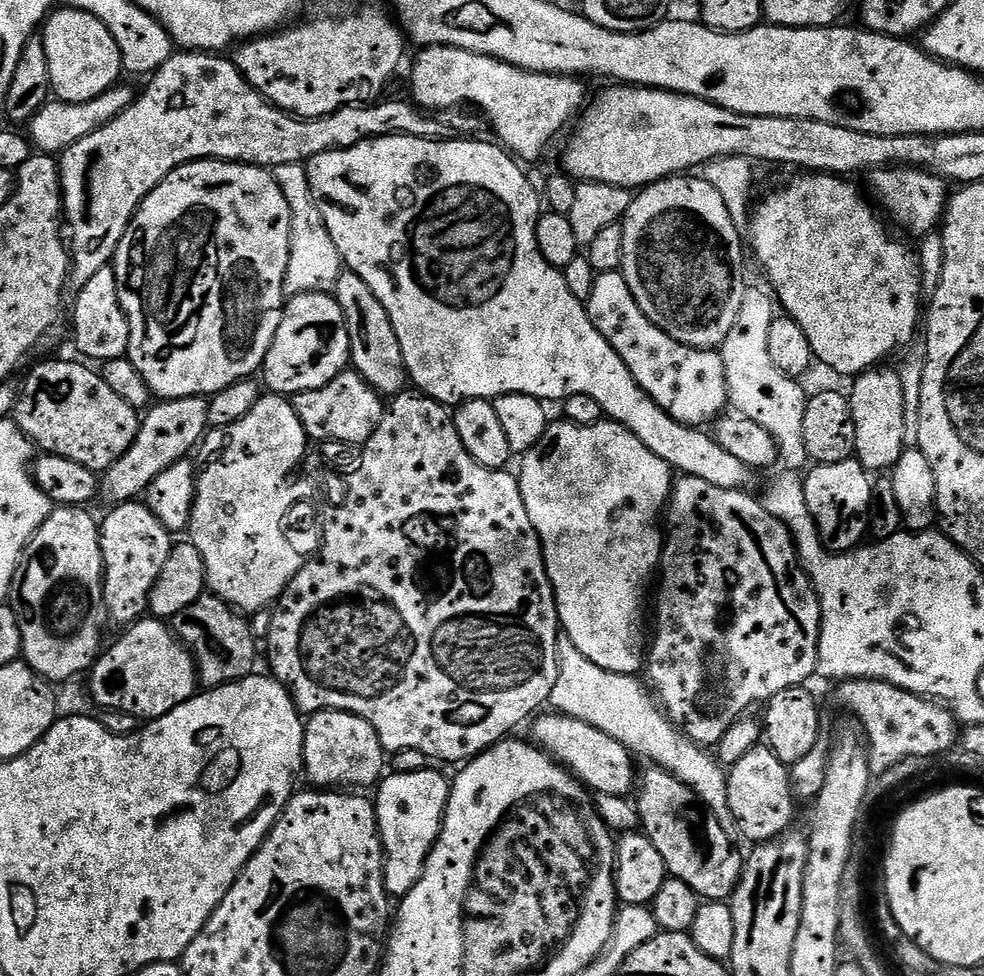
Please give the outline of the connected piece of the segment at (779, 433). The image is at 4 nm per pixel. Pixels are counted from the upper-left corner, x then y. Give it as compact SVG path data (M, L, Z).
M745 287L738 318L734 318L730 334L726 334L718 349L722 366L726 366L728 398L739 415L750 418L750 422L758 422L762 430L770 430L780 448L781 465L803 469L809 463L806 441L802 439L802 418L806 418L809 393L804 392L799 379L782 374L782 370L778 370L770 359L770 322L774 319L774 300L765 292L760 288Z

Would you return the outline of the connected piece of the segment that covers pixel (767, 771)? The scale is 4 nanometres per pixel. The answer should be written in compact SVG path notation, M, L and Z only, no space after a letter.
M757 746L754 750L750 750L750 754L745 754L737 764L727 769L731 823L740 827L740 832L746 839L756 840L752 842L771 842L783 837L791 829L788 827L792 824L792 815L795 814L798 804L792 795L789 771L789 765L783 764L766 746Z

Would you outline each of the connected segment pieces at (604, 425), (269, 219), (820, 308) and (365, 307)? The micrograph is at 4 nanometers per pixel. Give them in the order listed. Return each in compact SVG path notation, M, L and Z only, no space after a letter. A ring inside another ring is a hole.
M563 418L557 419L558 422L549 423L548 428L542 434L542 438L538 438L538 442L531 450L523 453L520 464L520 472L518 471L518 479L520 481L520 489L522 490L522 502L526 502L526 514L530 514L530 522L534 522L534 530L540 536L540 545L544 547L544 565L548 571L548 577L552 583L552 593L556 596L556 612L560 615L560 626L563 635L570 638L570 642L574 642L574 646L578 646L578 650L582 650L582 654L586 654L586 658L590 658L590 662L594 662L594 666L602 666L602 670L610 670L614 674L626 674L627 676L636 676L637 673L645 667L646 664L646 636L644 640L644 591L648 588L648 579L652 575L657 575L658 569L662 564L662 553L664 551L665 537L662 535L662 513L665 511L666 505L669 503L674 487L674 470L666 462L662 462L662 458L658 458L658 454L654 454L654 450L650 450L643 444L638 437L630 430L626 430L622 424L615 423L607 418L600 421L594 426L578 426L572 424L569 420Z
M193 160L191 164L184 164L180 168L175 168L165 180L152 191L140 203L140 208L134 214L134 218L130 222L130 226L126 230L126 234L122 238L122 242L116 251L116 259L114 267L116 270L116 281L118 282L118 302L122 302L122 310L128 319L130 326L130 342L128 343L127 358L130 362L134 362L134 367L138 369L138 374L142 374L142 378L146 382L146 386L152 391L153 397L159 398L161 401L174 399L190 398L191 396L201 396L210 398L218 390L226 390L226 386L230 386L239 380L247 380L255 377L257 373L264 367L264 359L270 350L270 346L274 342L274 334L278 334L278 326L284 317L284 306L286 297L284 295L284 279L286 278L286 270L290 262L290 202L286 202L286 194L282 194L282 190L278 186L275 175L269 169L257 168L254 164L237 164L227 160Z
M800 174L797 180L789 182L785 188L780 188L777 192L772 192L760 205L755 205L751 213L750 239L752 238L752 248L756 251L756 260L764 267L764 272L768 275L768 280L772 283L771 291L785 313L792 317L798 326L802 326L802 334L810 338L812 355L817 361L820 360L828 368L833 368L836 372L841 372L847 378L855 378L862 372L868 371L883 356L888 356L899 344L908 344L916 336L916 323L922 320L922 300L920 304L919 296L922 293L921 283L921 261L917 253L912 252L900 240L895 240L890 233L884 229L884 224L876 220L877 209L866 204L855 186L847 184L847 179L831 174Z
M347 270L341 271L334 295L338 306L342 306L346 330L350 334L351 367L381 397L400 395L409 383L408 371L404 369L402 346L398 346L398 334L394 334L394 326L390 322L390 314L386 314L386 306L382 306L382 302L374 298L374 290L370 290L370 286L366 286L366 282L358 278L358 274Z

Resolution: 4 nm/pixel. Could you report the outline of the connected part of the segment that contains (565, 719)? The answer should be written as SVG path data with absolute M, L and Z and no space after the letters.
M551 714L535 717L531 725L531 739L543 748L553 760L564 765L585 788L596 794L614 794L615 796L628 796L637 787L638 772L632 769L634 757L627 748L623 748L610 734L602 734L594 726L574 719L573 716Z

